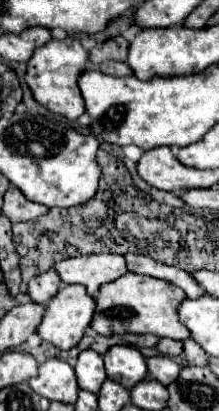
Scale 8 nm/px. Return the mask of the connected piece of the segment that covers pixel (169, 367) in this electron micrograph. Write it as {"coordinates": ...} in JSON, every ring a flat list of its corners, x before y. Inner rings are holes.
{"coordinates":[[169,356,149,358,147,366,149,366,149,376,155,378,155,380,159,380,165,386,169,386,171,382,175,382,177,376,179,376,179,372,181,372,181,366,177,362,173,362]]}

